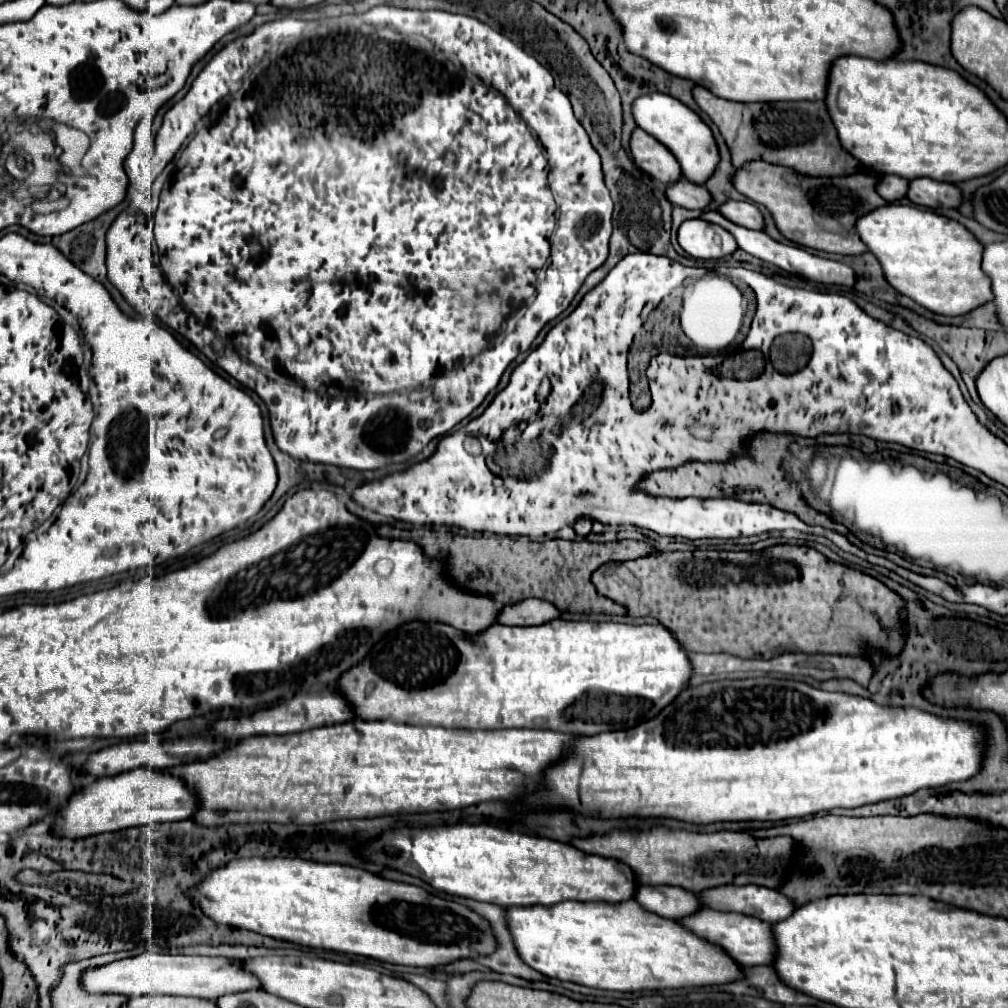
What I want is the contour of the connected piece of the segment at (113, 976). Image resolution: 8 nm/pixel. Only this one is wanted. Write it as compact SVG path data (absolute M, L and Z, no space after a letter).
M145 951L137 957L113 961L91 969L83 975L83 989L89 993L119 993L127 997L141 995L187 995L201 999L219 999L223 995L261 989L255 975L247 975L231 957L197 957L197 955L161 955Z

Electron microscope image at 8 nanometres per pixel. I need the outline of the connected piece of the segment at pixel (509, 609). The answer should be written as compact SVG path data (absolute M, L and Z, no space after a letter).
M525 599L513 605L505 605L499 611L499 623L501 625L541 625L547 623L561 613L547 601L541 599Z

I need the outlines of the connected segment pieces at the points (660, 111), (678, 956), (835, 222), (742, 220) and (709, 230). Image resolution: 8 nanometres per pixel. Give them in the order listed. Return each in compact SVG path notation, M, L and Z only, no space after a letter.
M651 93L651 95L643 95L635 99L633 115L635 115L637 125L643 131L647 131L657 141L661 141L677 157L685 179L699 183L699 185L711 179L719 163L719 149L717 149L713 131L703 123L703 119L695 111L691 111L687 105L683 105L671 95Z
M635 899L609 905L609 903L579 903L563 901L551 907L509 907L507 909L509 929L521 959L535 971L555 977L561 981L571 981L585 987L605 989L605 991L645 991L645 989L681 989L681 987L705 987L705 985L725 985L731 979L739 979L739 965L731 963L719 947L695 939L691 931L683 931L679 921L663 919L661 915L651 915L643 911Z
M753 161L747 167L737 169L733 183L743 195L755 203L765 205L773 213L779 231L789 241L839 255L867 253L867 245L855 233L855 223L859 217L867 215L867 211L875 211L875 207L887 205L887 201L875 191L879 177L865 173L845 177L807 177L799 173L797 177L793 169Z
M727 201L719 205L719 213L729 221L747 229L765 229L765 219L761 211L749 201Z
M703 219L685 221L679 227L677 239L679 245L695 259L719 259L739 249L735 237L729 231Z

